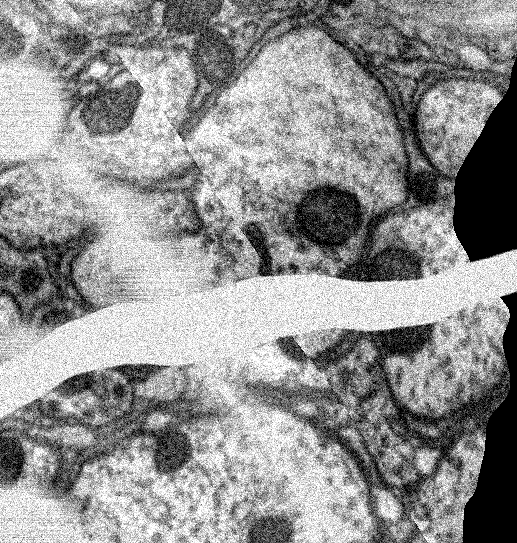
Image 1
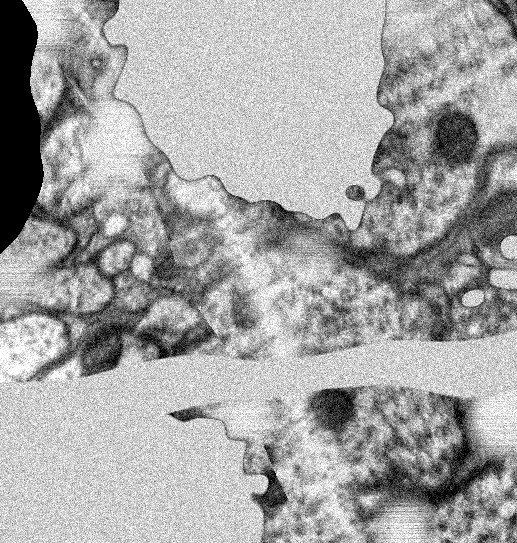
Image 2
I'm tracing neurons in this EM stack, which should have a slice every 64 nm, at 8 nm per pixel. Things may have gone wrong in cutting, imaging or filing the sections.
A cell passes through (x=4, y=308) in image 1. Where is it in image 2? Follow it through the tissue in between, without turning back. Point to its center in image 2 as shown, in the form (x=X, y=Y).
(x=114, y=260)

